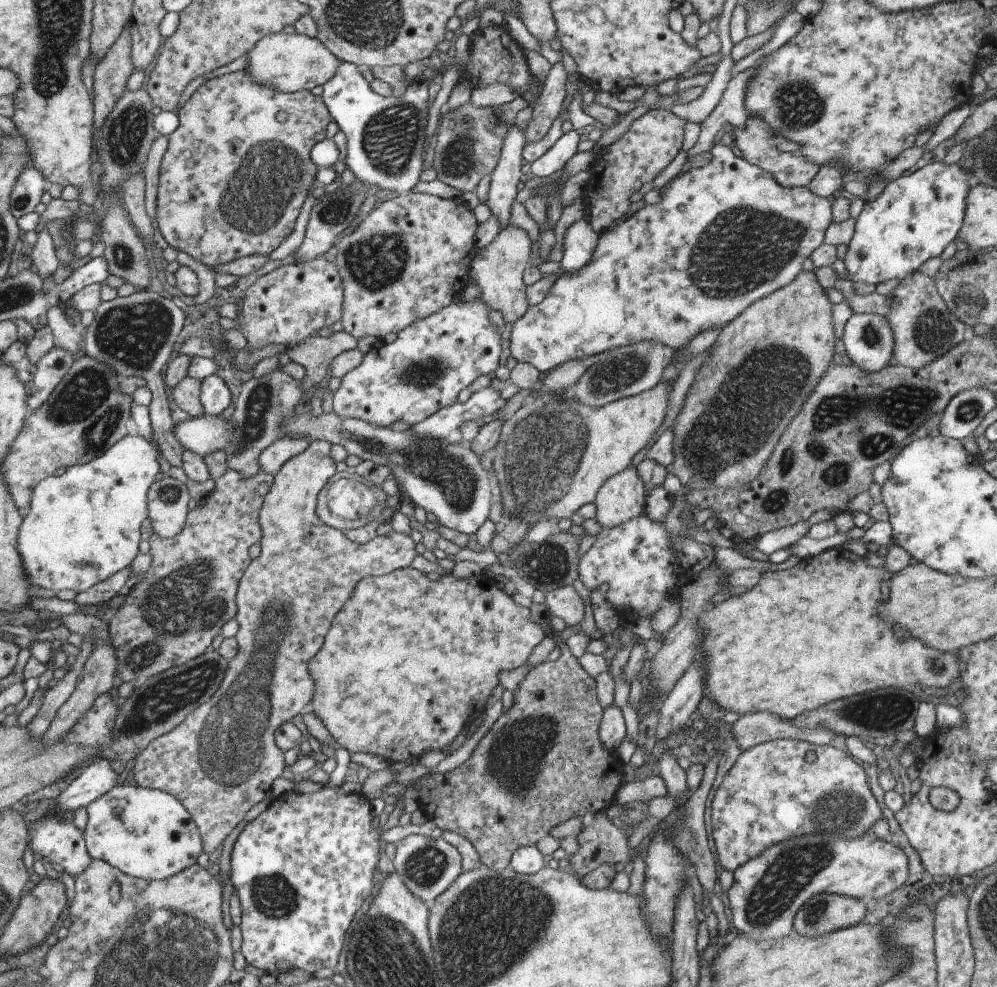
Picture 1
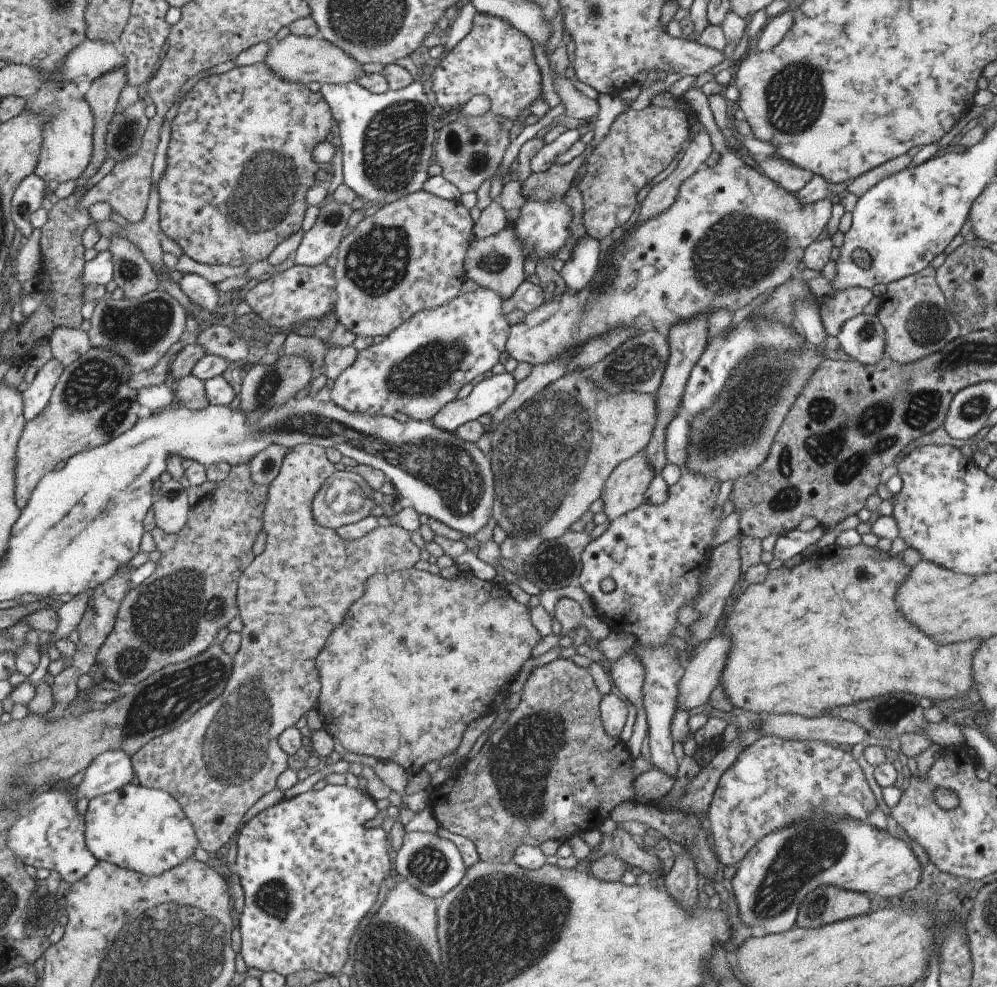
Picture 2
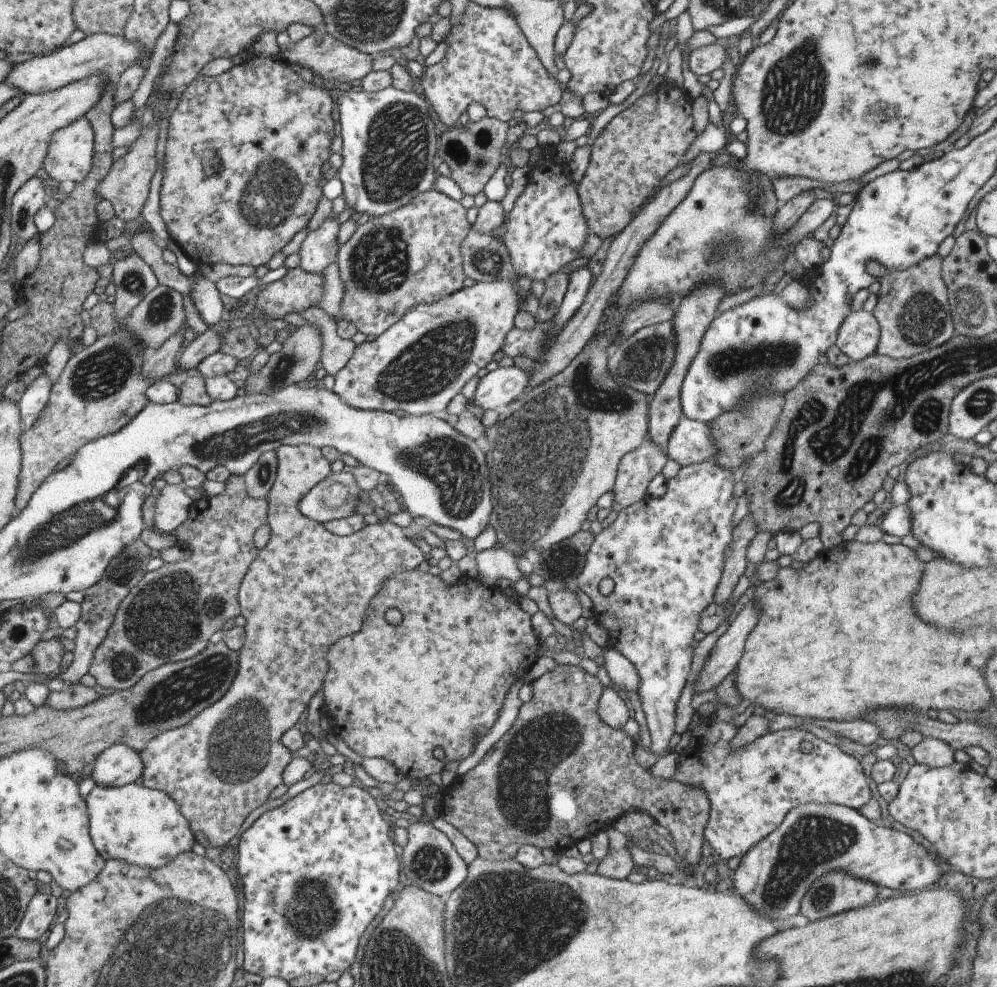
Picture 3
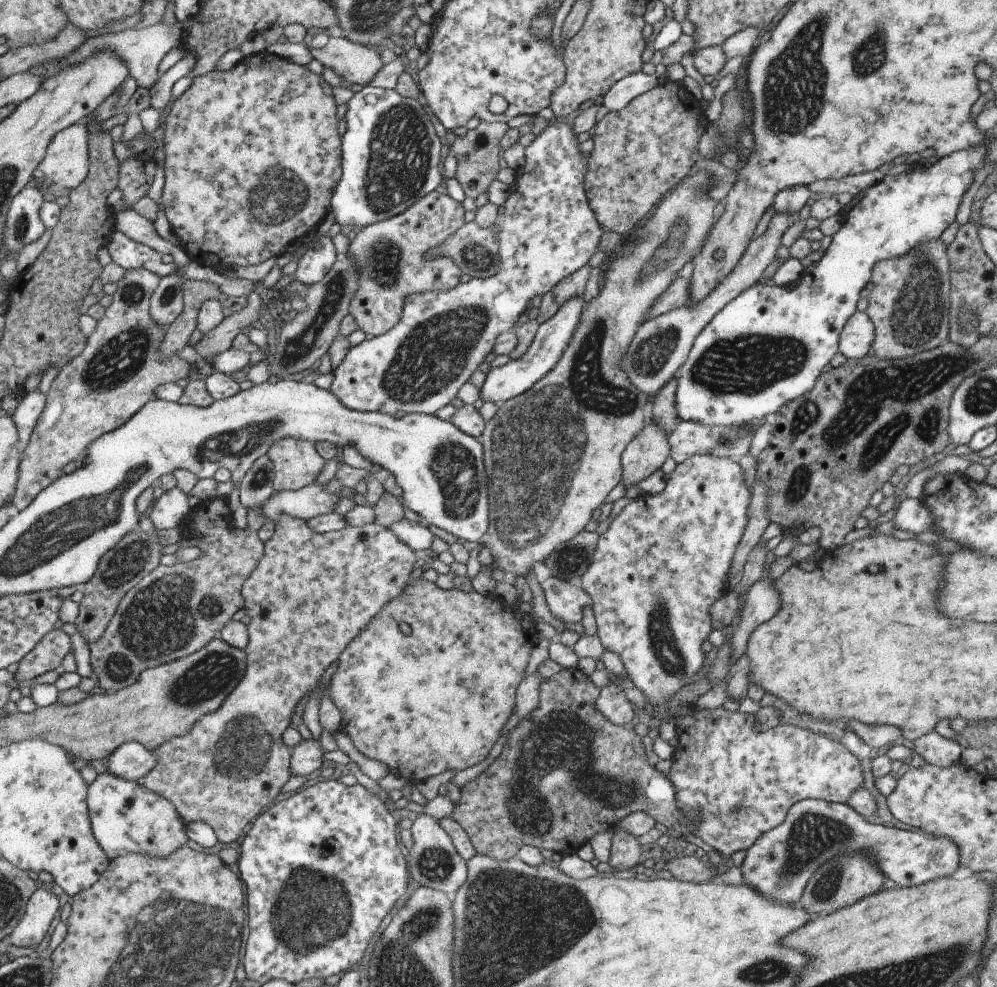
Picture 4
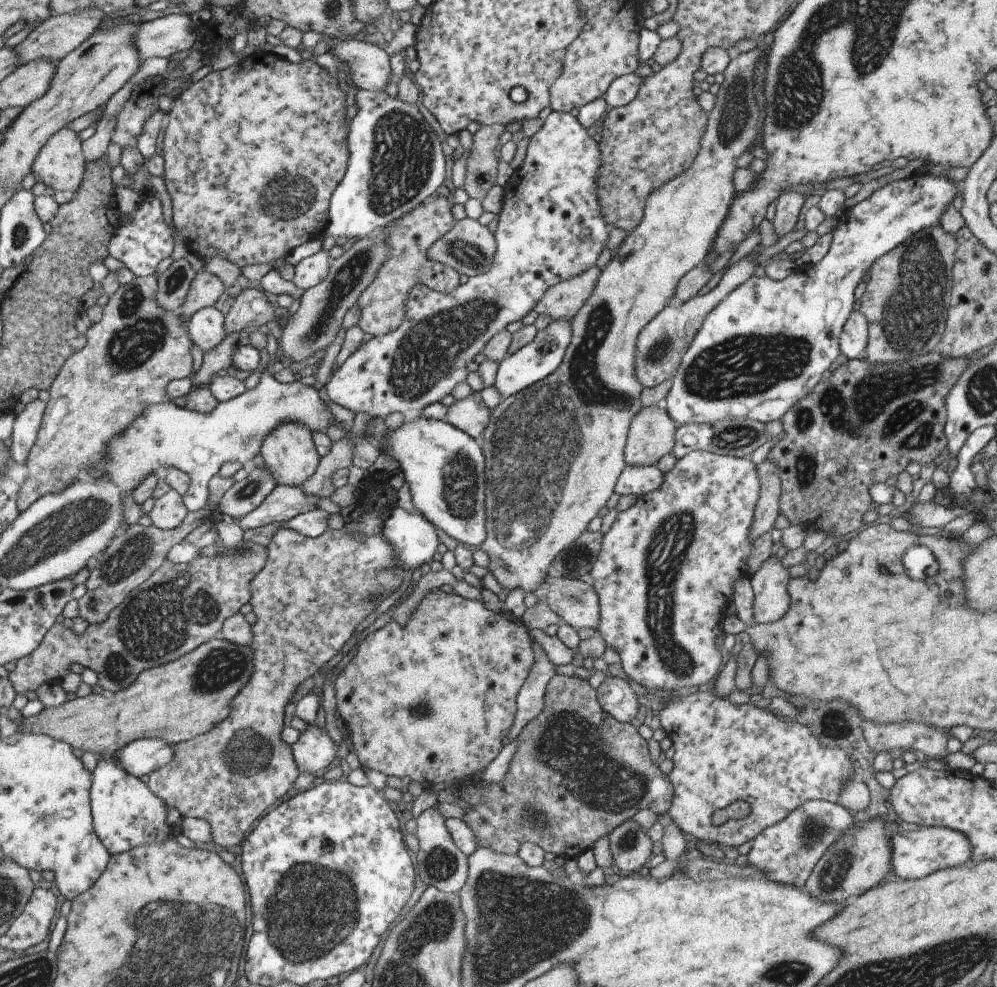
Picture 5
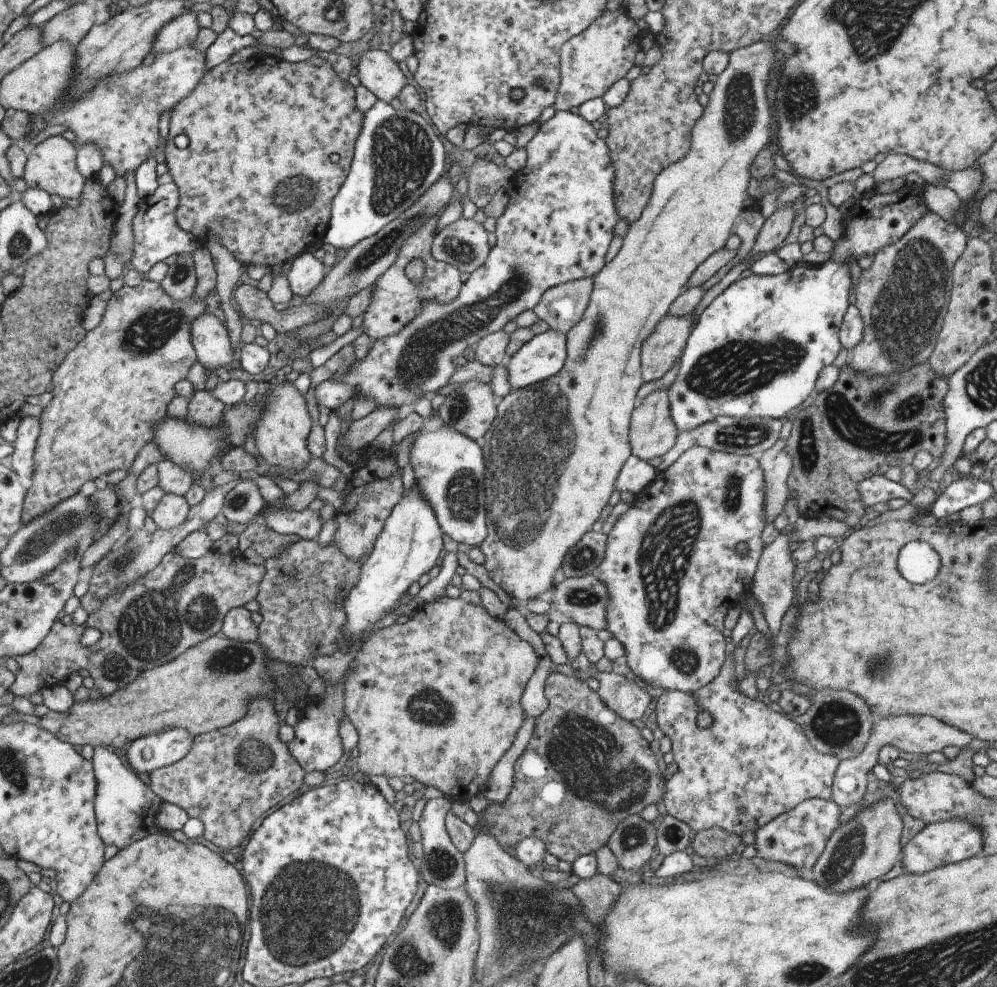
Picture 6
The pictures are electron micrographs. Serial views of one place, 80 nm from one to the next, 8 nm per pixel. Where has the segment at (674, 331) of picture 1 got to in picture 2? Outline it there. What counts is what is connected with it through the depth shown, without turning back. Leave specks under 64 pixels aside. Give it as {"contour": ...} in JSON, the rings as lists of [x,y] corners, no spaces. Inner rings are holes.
{"contour":[[[699,87],[688,89],[685,99],[709,134],[712,151],[719,154],[719,160],[710,168],[703,166],[693,176],[685,178],[679,186],[675,202],[667,210],[639,222],[623,236],[623,242],[613,248],[613,254],[609,254],[609,258],[596,267],[596,270],[607,268],[611,272],[611,266],[615,266],[615,274],[607,284],[601,284],[597,292],[593,290],[592,277],[585,290],[573,294],[565,288],[559,298],[543,302],[533,312],[526,314],[521,322],[510,326],[504,351],[517,363],[527,362],[535,366],[557,360],[557,356],[561,356],[565,350],[579,347],[617,326],[633,326],[638,334],[651,328],[667,336],[668,329],[679,320],[689,320],[705,312],[711,315],[723,308],[735,312],[759,294],[789,281],[791,274],[796,272],[795,266],[801,261],[803,250],[811,242],[819,240],[830,218],[832,204],[829,200],[824,198],[811,204],[801,204],[795,198],[795,193],[787,194],[785,190],[779,190],[761,172],[741,162],[736,152],[729,148],[715,126],[707,96]]]}

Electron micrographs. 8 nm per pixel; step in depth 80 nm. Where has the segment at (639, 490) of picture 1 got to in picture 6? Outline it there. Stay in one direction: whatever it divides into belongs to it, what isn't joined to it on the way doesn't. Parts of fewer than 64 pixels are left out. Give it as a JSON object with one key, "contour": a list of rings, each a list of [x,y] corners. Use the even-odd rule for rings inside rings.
{"contour":[[[667,388],[654,390],[637,403],[628,434],[631,455],[646,462],[659,457],[673,447],[677,434],[669,414]]]}

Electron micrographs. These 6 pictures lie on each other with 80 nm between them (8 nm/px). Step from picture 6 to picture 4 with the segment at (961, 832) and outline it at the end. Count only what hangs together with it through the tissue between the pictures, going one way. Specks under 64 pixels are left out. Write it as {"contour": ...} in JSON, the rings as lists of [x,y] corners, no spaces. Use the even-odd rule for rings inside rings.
{"contour":[[[806,799],[797,802],[787,812],[782,824],[763,832],[745,852],[745,858],[741,862],[742,880],[751,886],[753,890],[757,890],[759,894],[763,894],[767,900],[771,902],[781,902],[781,904],[796,904],[801,898],[801,894],[807,880],[811,874],[825,864],[825,860],[830,860],[843,854],[843,852],[867,852],[871,858],[875,858],[875,864],[879,868],[879,872],[891,880],[896,886],[918,886],[923,882],[929,882],[933,878],[941,878],[941,876],[949,877],[955,872],[958,864],[958,847],[951,839],[943,836],[931,836],[925,832],[915,830],[901,830],[899,828],[891,828],[865,822],[857,812],[854,812],[846,806],[845,803],[829,803],[818,799]]]}

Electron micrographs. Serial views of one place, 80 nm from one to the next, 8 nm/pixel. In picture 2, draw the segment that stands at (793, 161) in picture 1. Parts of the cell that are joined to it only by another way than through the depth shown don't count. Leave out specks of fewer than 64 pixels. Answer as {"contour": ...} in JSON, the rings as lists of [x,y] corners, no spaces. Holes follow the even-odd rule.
{"contour":[[[753,156],[759,165],[763,175],[779,190],[785,190],[787,194],[799,191],[812,178],[807,170],[799,170],[797,166],[787,164],[787,160],[777,156]]]}

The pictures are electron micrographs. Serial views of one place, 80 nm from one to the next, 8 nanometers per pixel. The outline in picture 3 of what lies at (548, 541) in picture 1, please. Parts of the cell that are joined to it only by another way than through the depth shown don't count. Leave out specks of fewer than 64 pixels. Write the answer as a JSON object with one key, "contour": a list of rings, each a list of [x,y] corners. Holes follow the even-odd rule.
{"contour":[[[579,531],[577,534],[573,534],[571,538],[567,540],[561,540],[557,544],[553,544],[547,551],[540,553],[542,562],[542,574],[543,578],[547,579],[550,584],[556,586],[564,586],[571,583],[575,583],[583,566],[585,564],[585,554],[591,546],[591,542],[594,540],[594,535],[591,532]]]}

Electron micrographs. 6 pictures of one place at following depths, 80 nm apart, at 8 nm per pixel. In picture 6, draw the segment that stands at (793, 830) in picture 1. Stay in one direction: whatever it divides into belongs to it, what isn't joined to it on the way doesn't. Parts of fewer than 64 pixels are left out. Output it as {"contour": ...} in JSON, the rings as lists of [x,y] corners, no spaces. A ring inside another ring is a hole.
{"contour":[[[729,654],[729,656],[726,655],[724,657],[723,664],[719,666],[719,674],[715,674],[714,681],[703,686],[702,689],[699,690],[697,698],[695,698],[693,694],[685,694],[675,690],[665,690],[659,698],[655,699],[655,710],[651,719],[653,720],[653,726],[658,727],[664,736],[671,741],[670,752],[673,755],[673,762],[675,766],[677,766],[677,772],[671,777],[668,777],[668,780],[664,784],[665,792],[662,800],[663,808],[665,808],[667,815],[687,824],[689,829],[694,830],[695,833],[718,827],[721,828],[721,830],[725,830],[727,834],[737,834],[740,838],[741,834],[745,834],[745,832],[753,832],[754,834],[759,829],[759,826],[765,826],[767,822],[771,822],[771,818],[775,818],[775,816],[779,816],[779,814],[783,814],[783,812],[795,808],[795,806],[803,802],[803,800],[814,797],[829,800],[829,796],[831,796],[831,782],[833,782],[833,776],[835,775],[835,770],[840,760],[837,759],[837,756],[833,756],[833,754],[819,754],[819,752],[807,742],[807,738],[803,735],[801,728],[794,722],[791,716],[787,716],[781,712],[775,712],[762,702],[758,702],[756,699],[751,700],[751,698],[745,698],[745,696],[741,695],[737,690],[737,686],[733,686],[733,681],[736,681],[734,670],[735,659],[732,657],[732,654]],[[703,707],[710,712],[711,718],[714,719],[714,721],[711,722],[710,729],[699,729],[695,722],[697,712],[700,712]]]}

